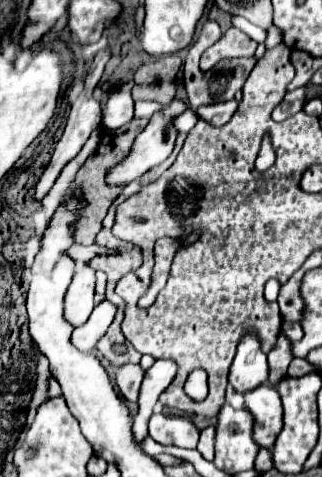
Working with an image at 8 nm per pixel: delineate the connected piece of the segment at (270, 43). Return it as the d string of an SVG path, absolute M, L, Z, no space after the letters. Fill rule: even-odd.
M272 25L267 30L267 33L268 35L265 41L265 46L267 50L277 46L283 41L283 38L282 38L283 32L281 32L281 29L277 28L275 25Z

